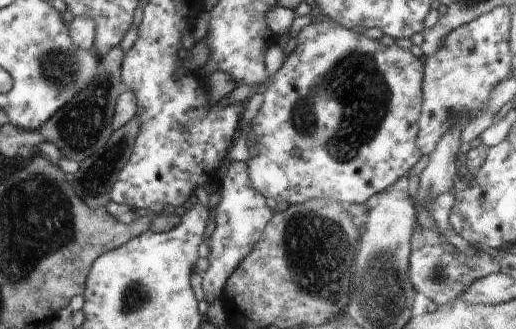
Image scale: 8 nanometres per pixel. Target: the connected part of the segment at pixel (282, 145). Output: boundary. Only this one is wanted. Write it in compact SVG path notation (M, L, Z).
M321 21L305 26L297 35L297 45L293 52L262 89L264 101L249 130L250 135L257 139L255 147L250 148L249 159L247 159L251 185L263 197L273 197L277 202L285 201L289 205L300 204L309 199L333 199L346 206L352 203L366 205L369 197L377 193L381 194L389 185L399 183L402 178L405 179L408 171L423 155L415 145L422 110L423 76L423 60L416 58L410 50L405 50L395 43L385 46L378 40L372 40L365 34L354 33L334 21Z

